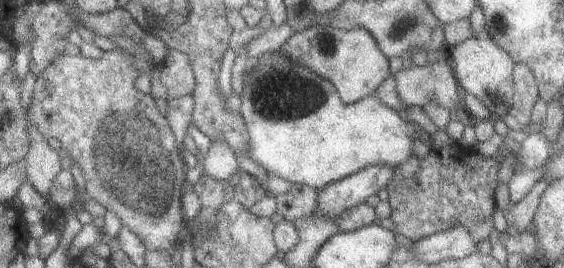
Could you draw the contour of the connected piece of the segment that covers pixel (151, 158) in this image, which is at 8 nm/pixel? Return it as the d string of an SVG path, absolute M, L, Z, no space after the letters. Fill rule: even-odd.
M114 50L105 51L102 57L99 59L85 58L80 53L76 55L64 55L58 56L50 65L47 65L42 73L36 76L34 81L31 102L28 109L25 111L25 118L32 125L35 125L37 132L45 140L58 139L62 145L65 155L68 155L73 159L74 164L80 169L82 177L85 181L85 195L87 200L92 199L100 206L104 207L105 211L111 211L118 217L122 226L126 226L140 241L146 250L164 250L165 252L171 251L184 236L184 222L182 221L182 211L180 210L180 197L184 190L182 183L185 181L186 167L183 164L178 153L178 145L171 129L168 127L165 117L156 110L154 106L154 100L150 94L145 94L138 91L133 83L136 77L139 76L139 71L129 65L129 55L124 51Z

